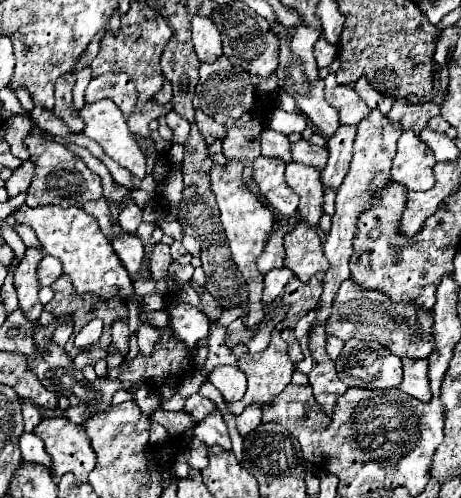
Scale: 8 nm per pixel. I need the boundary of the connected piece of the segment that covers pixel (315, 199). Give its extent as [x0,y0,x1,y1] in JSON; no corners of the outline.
[285,162,323,228]

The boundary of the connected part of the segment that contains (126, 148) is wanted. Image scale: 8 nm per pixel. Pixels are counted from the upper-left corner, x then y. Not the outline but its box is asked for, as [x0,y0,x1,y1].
[79,100,145,178]

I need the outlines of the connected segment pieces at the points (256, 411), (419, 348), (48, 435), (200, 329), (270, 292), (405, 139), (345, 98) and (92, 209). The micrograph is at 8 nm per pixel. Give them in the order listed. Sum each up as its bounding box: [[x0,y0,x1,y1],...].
[[237,404,261,436],[325,280,435,358],[33,416,95,482],[165,300,209,348],[263,268,293,304],[391,132,435,190],[325,74,371,124],[81,198,111,238]]

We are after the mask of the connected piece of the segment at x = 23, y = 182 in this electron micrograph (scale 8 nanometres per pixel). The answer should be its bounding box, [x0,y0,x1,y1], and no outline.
[5,160,33,198]

